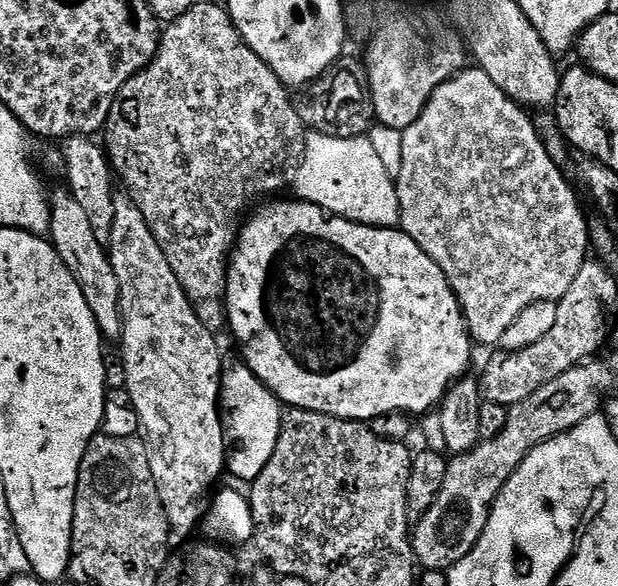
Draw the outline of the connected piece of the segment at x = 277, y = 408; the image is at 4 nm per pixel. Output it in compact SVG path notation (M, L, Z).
M226 360L221 367L221 422L225 428L225 464L228 476L252 483L261 474L263 467L271 463L271 455L275 455L275 443L279 443L281 434L283 406L244 360L236 360Z

